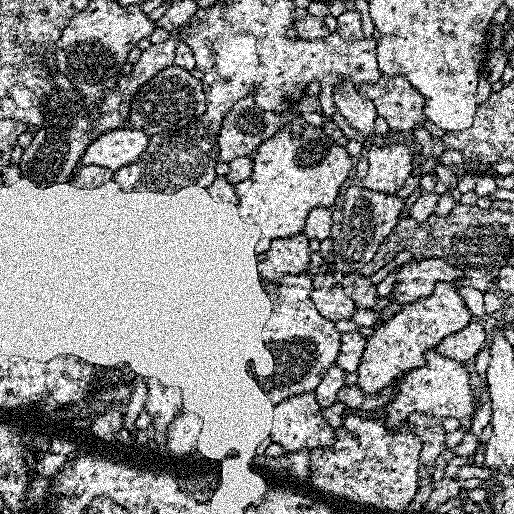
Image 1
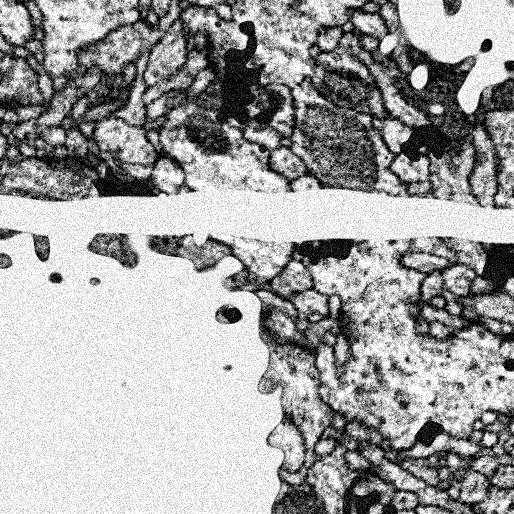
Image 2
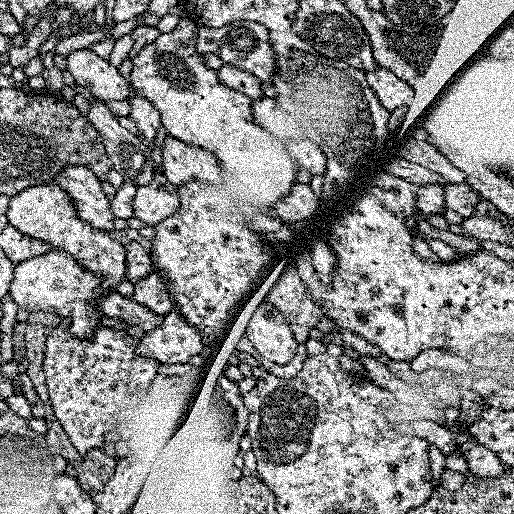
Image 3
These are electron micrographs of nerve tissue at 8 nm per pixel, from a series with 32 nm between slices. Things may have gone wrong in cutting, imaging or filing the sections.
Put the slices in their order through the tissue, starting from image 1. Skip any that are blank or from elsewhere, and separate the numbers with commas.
1, 3, 2

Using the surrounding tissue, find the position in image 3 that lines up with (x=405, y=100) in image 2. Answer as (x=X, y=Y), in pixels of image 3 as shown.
(x=396, y=52)

